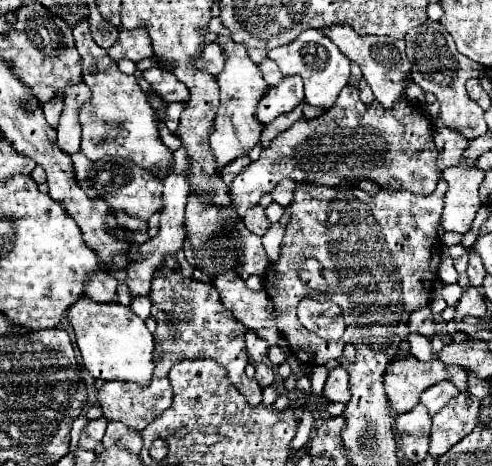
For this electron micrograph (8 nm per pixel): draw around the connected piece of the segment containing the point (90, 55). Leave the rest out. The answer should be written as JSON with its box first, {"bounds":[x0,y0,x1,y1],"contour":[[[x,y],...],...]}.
{"bounds":[72,21,172,171],"contour":[[[80,21],[72,31],[76,39],[76,49],[82,57],[82,79],[90,87],[92,97],[80,111],[82,125],[82,145],[80,151],[90,159],[98,161],[102,157],[122,157],[130,159],[144,169],[152,171],[154,167],[172,167],[172,151],[162,143],[154,111],[148,103],[148,95],[140,89],[134,75],[124,75],[116,61],[112,61],[106,49],[98,47],[90,35],[90,23]]]}

